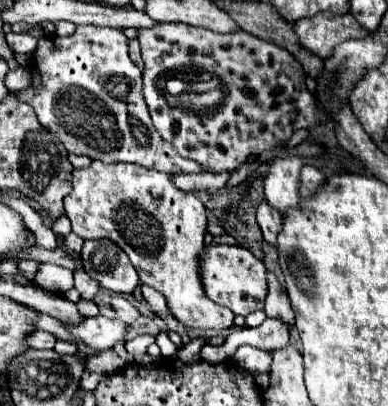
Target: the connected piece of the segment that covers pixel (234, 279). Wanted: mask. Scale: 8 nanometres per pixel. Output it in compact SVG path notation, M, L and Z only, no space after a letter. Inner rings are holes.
M238 244L204 246L200 254L200 280L206 296L212 302L230 308L238 316L248 316L264 308L264 298L268 292L266 266L244 246L238 246Z

